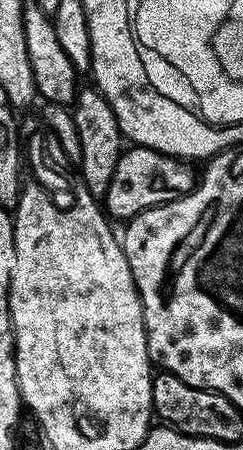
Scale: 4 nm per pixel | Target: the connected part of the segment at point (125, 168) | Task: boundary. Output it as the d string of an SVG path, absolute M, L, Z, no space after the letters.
M144 145L124 148L123 154L117 159L117 167L113 170L113 179L109 179L109 189L101 199L108 218L130 219L139 213L144 213L146 209L184 197L197 184L197 169L195 173L191 165L194 164L190 160L170 157Z

